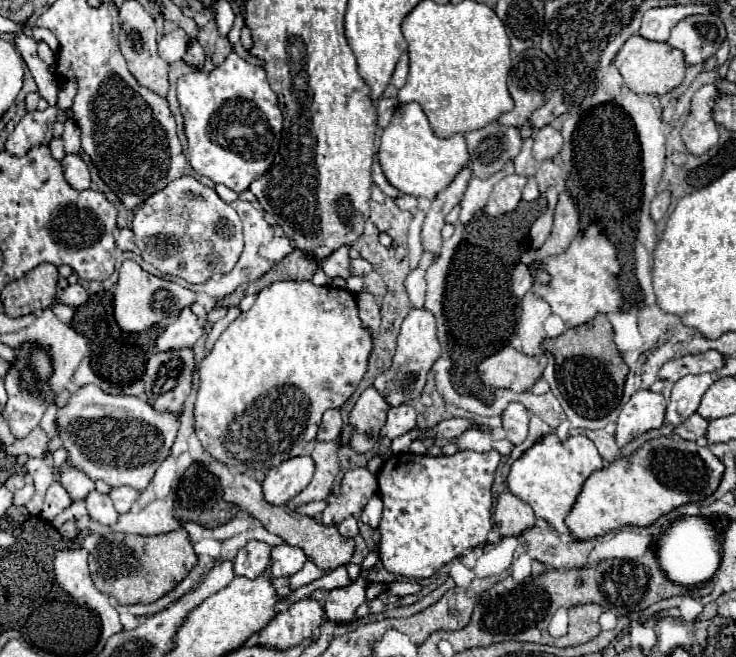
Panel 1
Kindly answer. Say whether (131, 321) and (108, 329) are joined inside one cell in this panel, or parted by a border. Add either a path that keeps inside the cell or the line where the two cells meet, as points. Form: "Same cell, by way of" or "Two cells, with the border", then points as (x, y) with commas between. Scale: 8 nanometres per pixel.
Two cells, with the border (114, 313), (118, 325), (128, 333), (143, 333), (154, 325), (161, 324)

